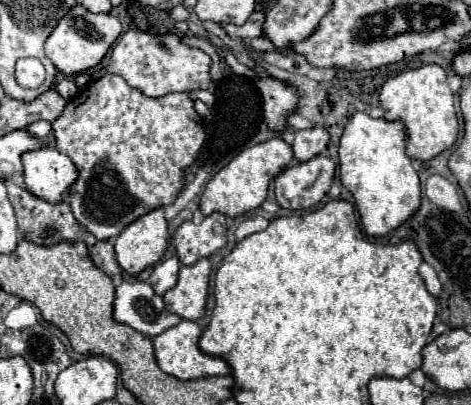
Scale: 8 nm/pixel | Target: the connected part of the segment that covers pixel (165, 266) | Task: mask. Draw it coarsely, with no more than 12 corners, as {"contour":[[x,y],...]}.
{"contour":[[170,257],[158,263],[150,283],[164,295],[178,281],[180,261]]}

